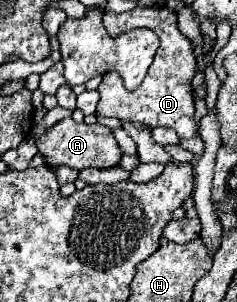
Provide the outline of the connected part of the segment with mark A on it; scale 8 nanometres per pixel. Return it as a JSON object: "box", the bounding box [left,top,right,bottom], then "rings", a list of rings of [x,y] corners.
{"box":[36,118,122,170],"rings":[[[66,118],[62,122],[58,122],[50,132],[46,132],[44,136],[40,136],[36,140],[38,152],[44,156],[46,164],[50,168],[56,168],[60,164],[66,164],[74,170],[84,170],[84,168],[114,168],[118,166],[120,158],[122,158],[122,150],[116,142],[116,138],[112,136],[112,130],[102,126],[102,124],[78,124],[72,118]]]}

